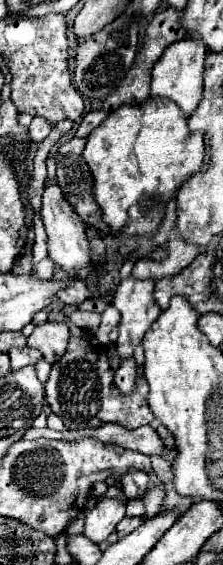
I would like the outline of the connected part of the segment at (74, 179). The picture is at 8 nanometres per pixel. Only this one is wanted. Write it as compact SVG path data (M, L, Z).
M73 137L59 147L55 155L57 181L63 189L63 197L71 203L73 211L83 219L83 223L97 231L107 231L107 225L103 225L101 221L99 205L95 205L91 171L83 161L85 141L85 137Z

